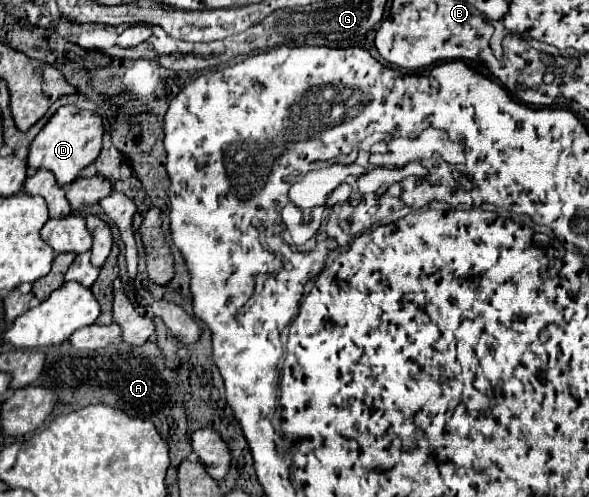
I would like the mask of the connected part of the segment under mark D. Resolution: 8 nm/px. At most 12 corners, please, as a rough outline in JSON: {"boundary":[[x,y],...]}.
{"boundary":[[61,106],[31,142],[29,168],[69,186],[103,144],[103,120]]}

